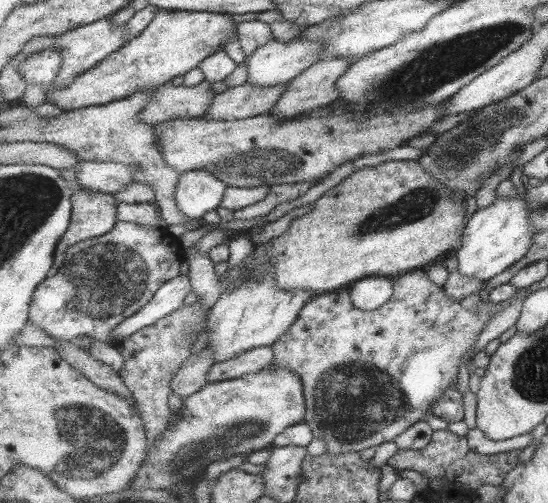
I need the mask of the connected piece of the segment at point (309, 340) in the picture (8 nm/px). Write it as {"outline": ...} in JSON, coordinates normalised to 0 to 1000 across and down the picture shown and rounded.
{"outline":[[[755,537],[748,543],[741,543],[730,549],[723,559],[723,579],[719,590],[695,614],[682,618],[668,618],[650,610],[646,604],[646,592],[637,575],[617,579],[602,579],[602,583],[591,583],[573,594],[566,596],[553,620],[544,630],[536,650],[518,662],[505,682],[498,686],[500,700],[504,700],[504,724],[515,728],[515,732],[529,732],[536,736],[536,742],[551,748],[551,759],[558,763],[555,779],[558,779],[560,795],[560,841],[569,849],[577,871],[586,871],[595,879],[599,887],[599,899],[606,903],[624,903],[639,897],[664,897],[664,893],[675,893],[682,885],[697,885],[706,879],[721,879],[721,875],[735,865],[748,849],[765,841],[765,837],[779,835],[783,817],[794,805],[796,799],[807,795],[810,783],[836,761],[836,750],[839,750],[839,722],[847,714],[847,706],[858,698],[858,690],[870,690],[876,678],[876,666],[883,660],[887,644],[901,632],[905,620],[912,620],[916,612],[938,604],[938,600],[949,596],[953,588],[960,588],[965,571],[949,575],[945,586],[931,598],[920,598],[920,602],[900,602],[896,596],[883,600],[869,618],[850,614],[845,600],[828,598],[825,590],[819,590],[812,571],[796,567],[788,555],[781,549],[781,543],[772,537]]]}

